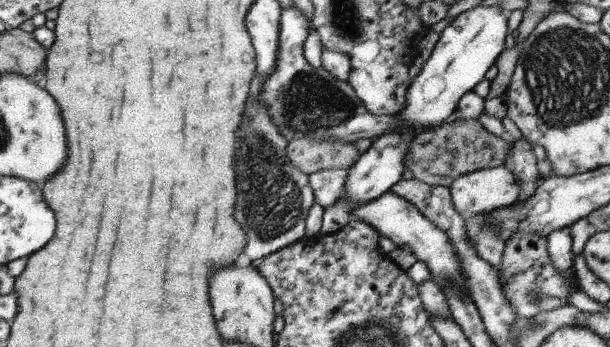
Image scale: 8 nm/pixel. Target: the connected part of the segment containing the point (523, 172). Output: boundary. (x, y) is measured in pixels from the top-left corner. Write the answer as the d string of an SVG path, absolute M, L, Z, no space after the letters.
M524 139L511 141L503 166L511 172L511 176L519 184L519 194L517 194L515 204L527 200L535 192L535 188L541 179L529 143L525 142Z

